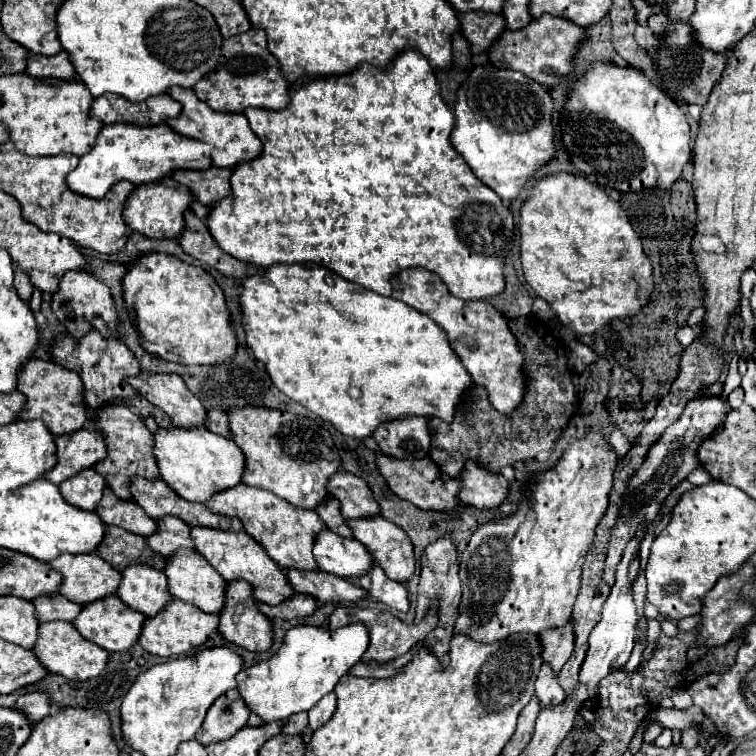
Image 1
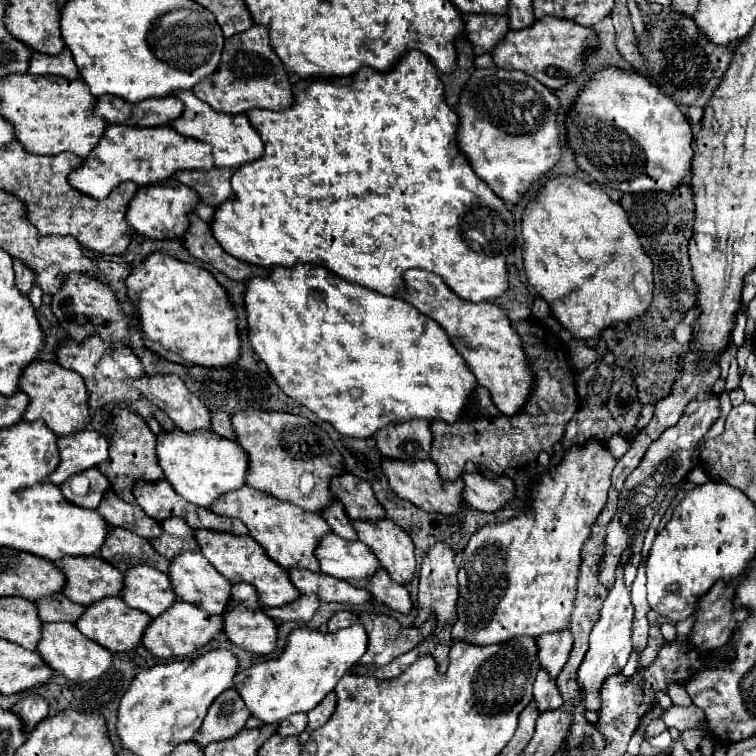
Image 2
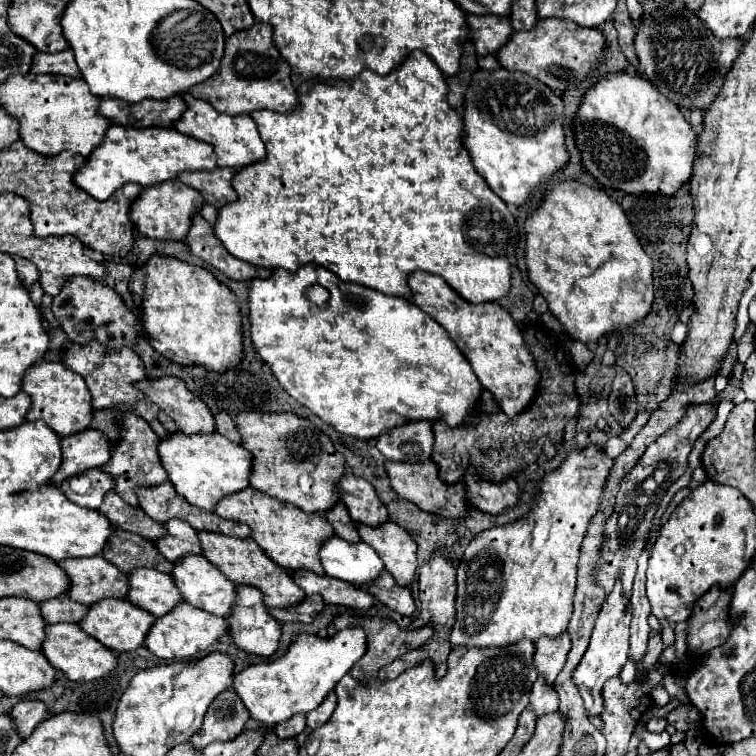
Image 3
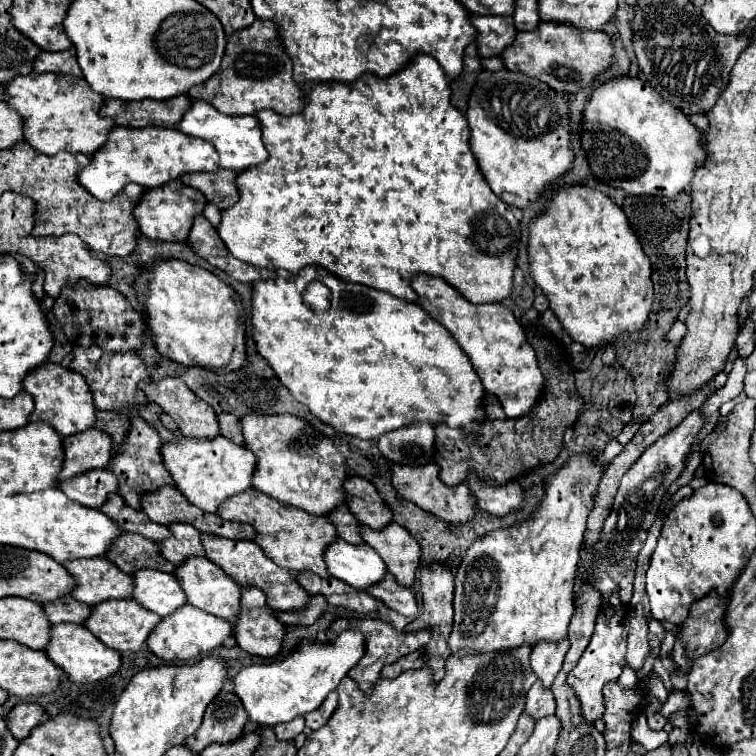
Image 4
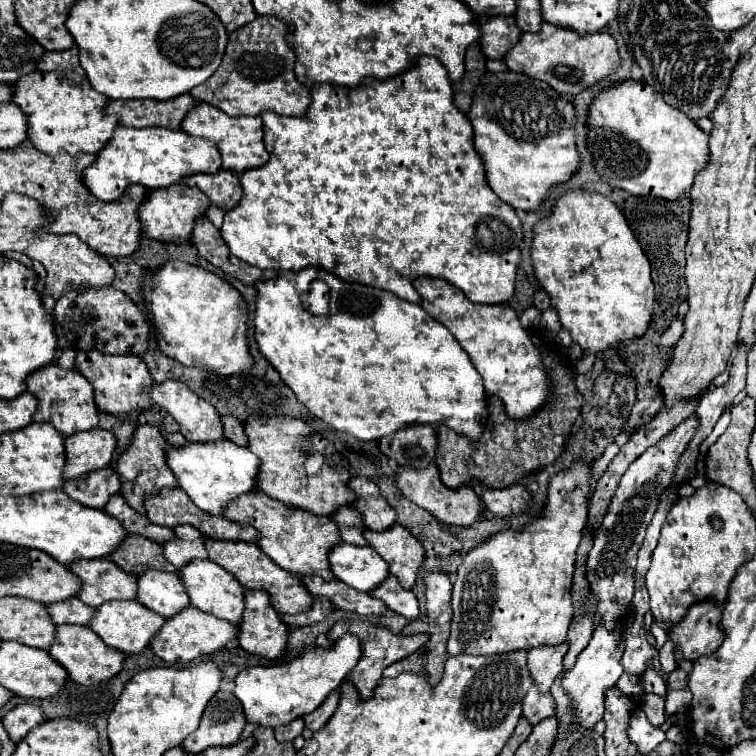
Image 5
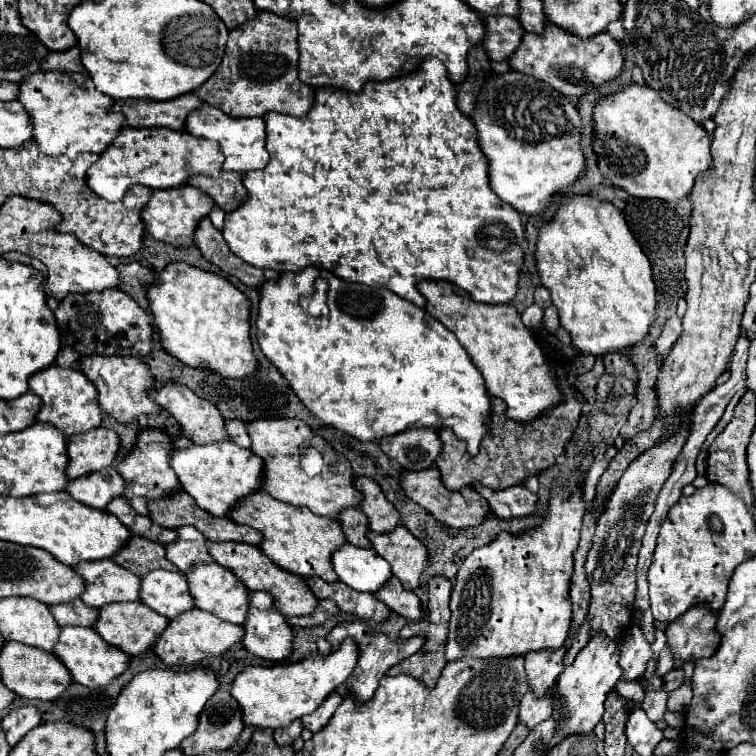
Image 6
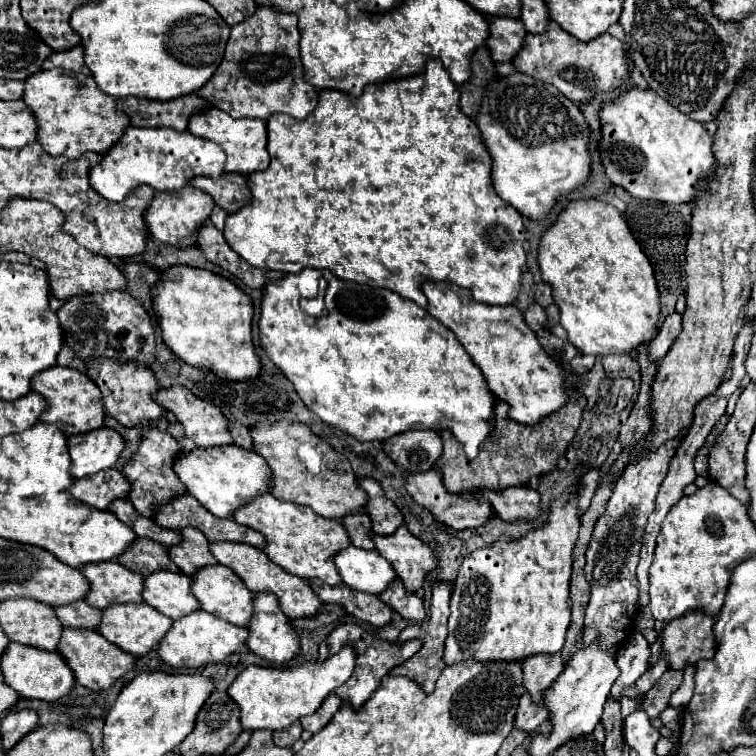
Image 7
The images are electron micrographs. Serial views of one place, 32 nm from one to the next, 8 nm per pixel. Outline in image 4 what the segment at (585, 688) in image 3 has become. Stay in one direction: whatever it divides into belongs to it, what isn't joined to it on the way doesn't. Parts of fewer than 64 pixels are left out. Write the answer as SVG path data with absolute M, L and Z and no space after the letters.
M628 612L624 616L612 616L612 620L596 620L596 628L592 640L584 654L580 656L574 670L568 674L566 684L572 688L580 702L582 718L588 724L594 724L604 714L604 686L616 682L624 668L624 654L626 654L626 636L628 636Z

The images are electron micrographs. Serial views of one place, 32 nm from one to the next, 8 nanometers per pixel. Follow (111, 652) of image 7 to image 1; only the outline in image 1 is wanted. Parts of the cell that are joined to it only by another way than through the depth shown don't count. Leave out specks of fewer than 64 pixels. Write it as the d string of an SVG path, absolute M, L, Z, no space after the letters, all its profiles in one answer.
M68 622L40 624L38 640L36 640L36 646L34 646L34 654L38 656L38 660L50 672L62 674L68 680L90 680L90 678L96 678L108 666L108 658L110 658L110 654L106 650L98 648L98 644L88 642L74 628L74 624L68 624Z

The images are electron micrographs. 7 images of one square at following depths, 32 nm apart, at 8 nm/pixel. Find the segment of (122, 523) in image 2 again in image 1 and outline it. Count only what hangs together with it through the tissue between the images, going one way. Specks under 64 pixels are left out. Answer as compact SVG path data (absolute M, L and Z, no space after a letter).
M110 488L104 490L104 496L100 504L96 506L96 514L102 518L104 524L114 524L124 530L136 532L138 536L152 536L158 532L156 522L142 512L142 508L136 502L126 502L114 496Z

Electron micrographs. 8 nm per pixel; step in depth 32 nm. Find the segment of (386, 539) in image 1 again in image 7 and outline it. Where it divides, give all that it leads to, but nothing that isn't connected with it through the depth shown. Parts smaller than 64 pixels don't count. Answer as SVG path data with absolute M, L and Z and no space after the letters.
M400 526L398 532L390 536L372 534L376 550L392 562L398 578L404 582L408 592L416 592L424 586L428 572L438 568L438 560L428 544L412 536L406 526Z

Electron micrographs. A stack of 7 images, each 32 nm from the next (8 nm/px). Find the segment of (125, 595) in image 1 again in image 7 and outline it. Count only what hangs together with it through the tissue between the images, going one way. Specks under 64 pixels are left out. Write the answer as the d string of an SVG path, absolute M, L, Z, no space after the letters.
M152 572L144 578L142 596L146 604L172 620L180 620L200 610L200 602L192 592L192 578L182 572Z

